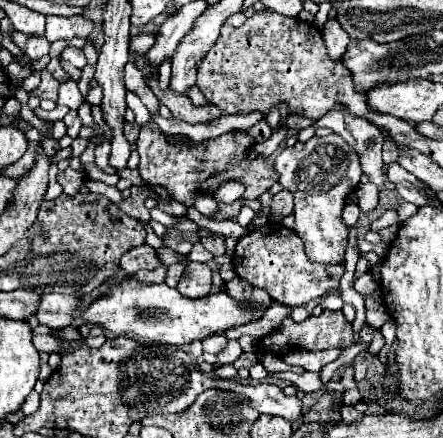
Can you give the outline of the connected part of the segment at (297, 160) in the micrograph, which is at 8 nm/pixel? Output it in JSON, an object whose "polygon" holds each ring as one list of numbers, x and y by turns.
{"polygon":[[336,133,312,137,306,143,286,147,274,161,280,183,294,195,294,231,306,241,306,253,318,263,342,263,348,227,342,221,346,199,360,183,362,167,358,155]]}

